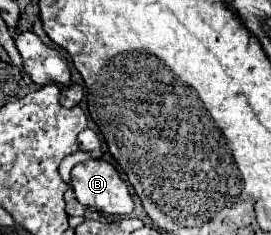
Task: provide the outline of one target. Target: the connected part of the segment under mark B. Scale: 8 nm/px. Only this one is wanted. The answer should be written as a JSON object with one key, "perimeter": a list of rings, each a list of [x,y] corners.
{"perimeter":[[[86,160],[72,168],[72,190],[76,200],[102,214],[126,216],[134,202],[126,182],[106,160]]]}

